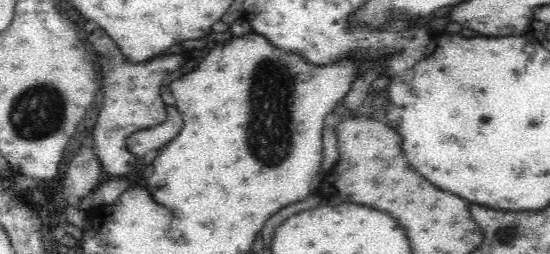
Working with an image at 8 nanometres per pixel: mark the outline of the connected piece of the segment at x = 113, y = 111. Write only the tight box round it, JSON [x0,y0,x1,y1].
[89,30,185,179]

